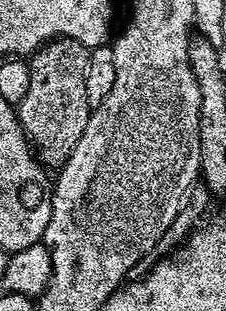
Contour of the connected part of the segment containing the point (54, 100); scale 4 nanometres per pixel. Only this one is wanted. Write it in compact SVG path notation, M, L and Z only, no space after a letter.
M63 36L51 40L49 44L43 44L29 57L28 94L24 94L24 102L17 104L16 111L34 155L38 157L39 164L47 169L61 168L72 150L76 150L76 142L84 138L84 126L88 126L92 111L88 102L88 90L84 90L89 57L90 49Z

